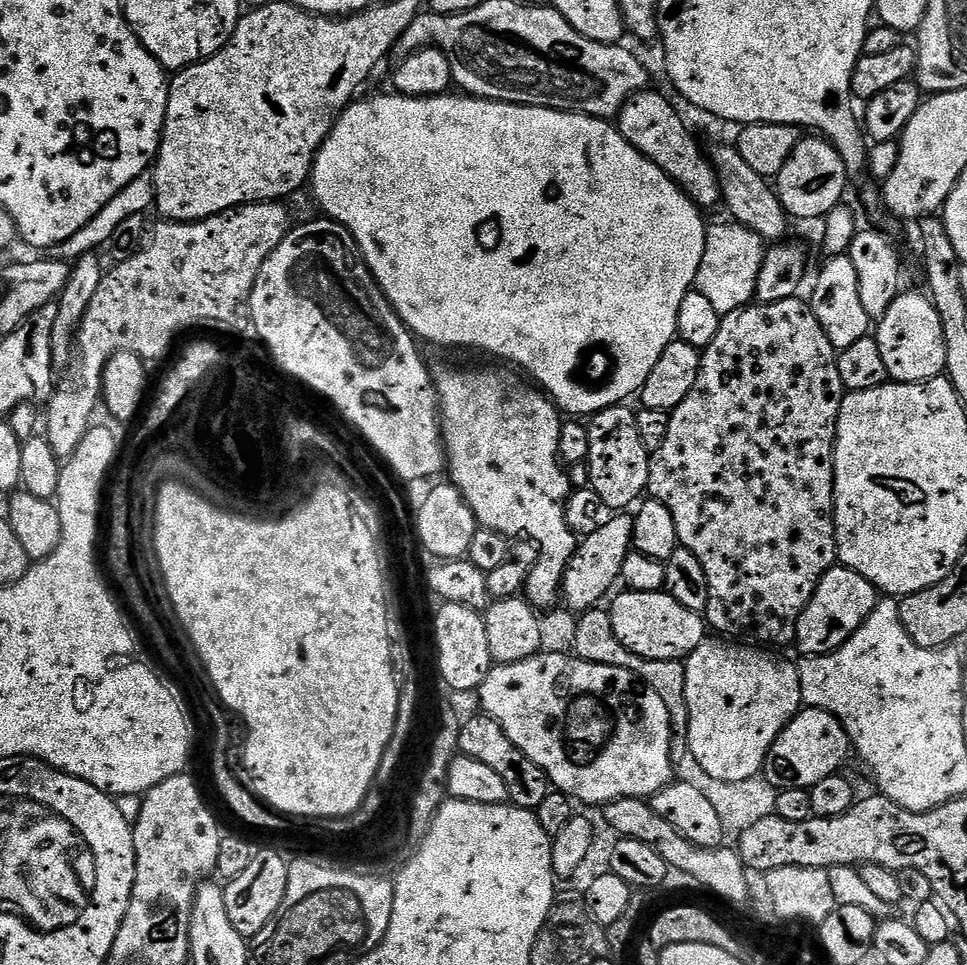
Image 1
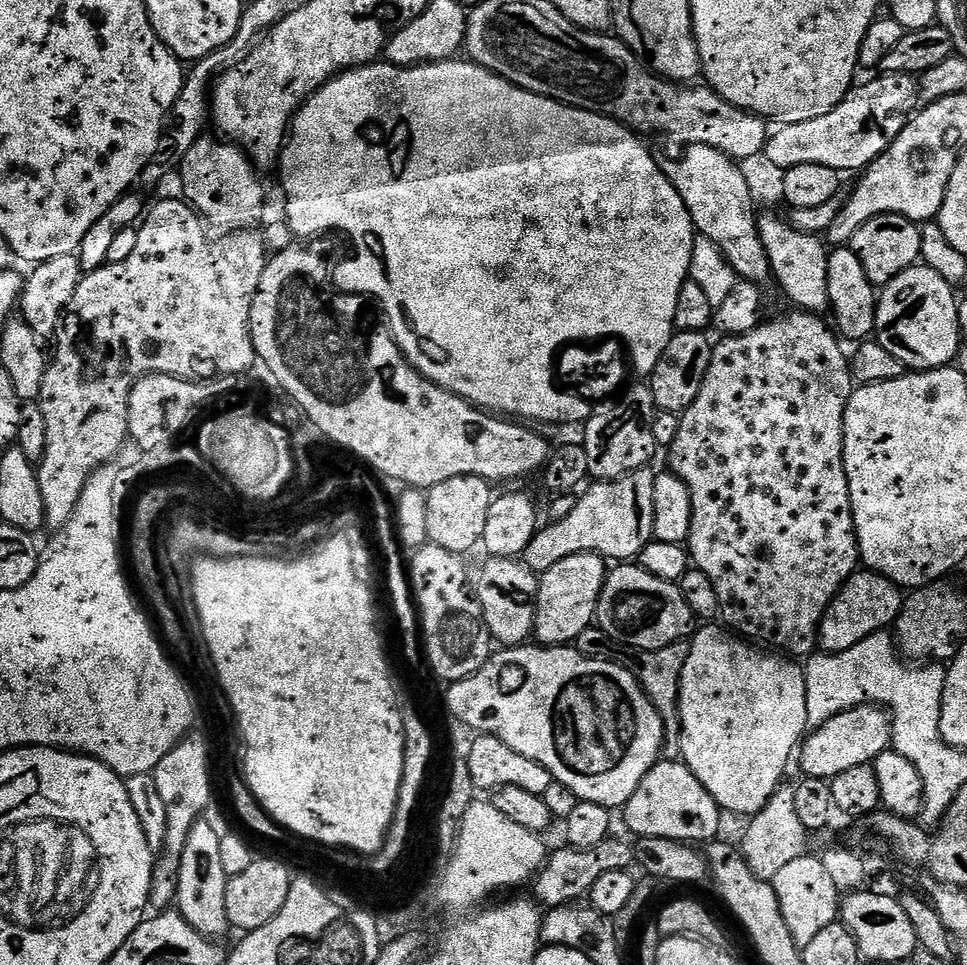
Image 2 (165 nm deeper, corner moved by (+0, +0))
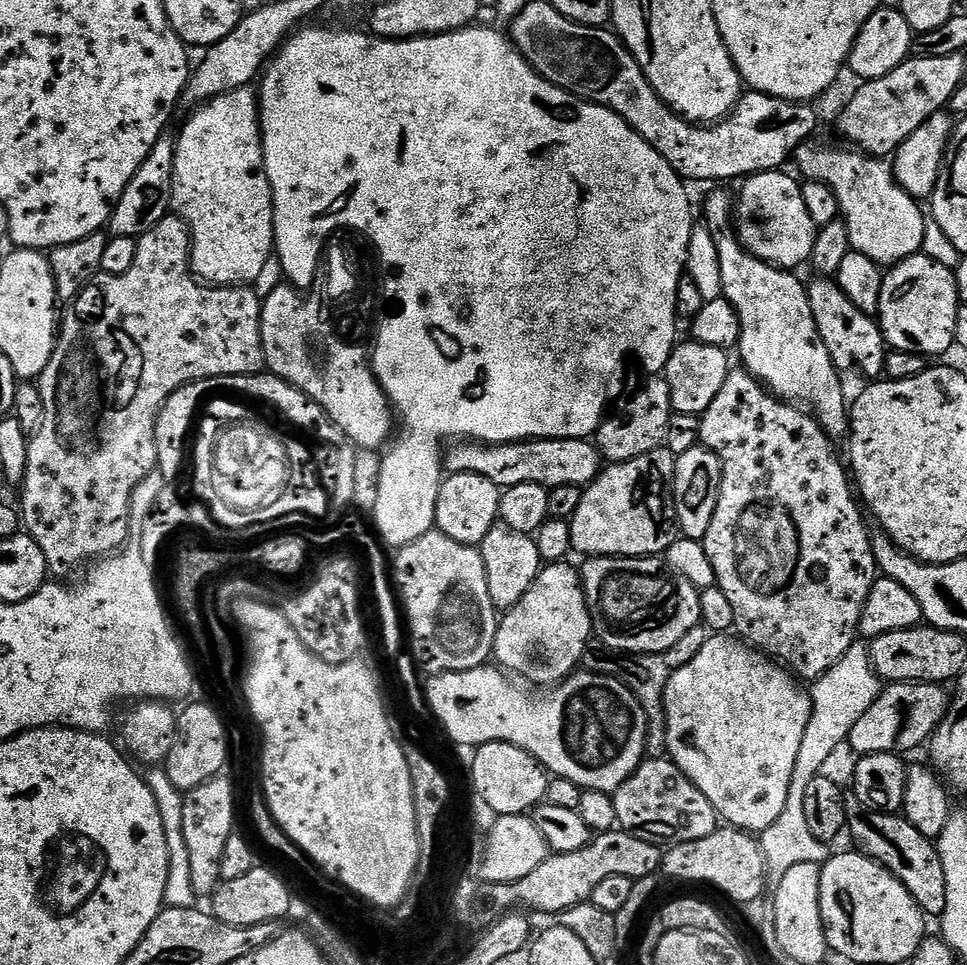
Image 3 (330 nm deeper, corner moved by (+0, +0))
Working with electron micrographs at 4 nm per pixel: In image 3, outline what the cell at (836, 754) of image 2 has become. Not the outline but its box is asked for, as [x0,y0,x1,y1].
[847,683,949,756]

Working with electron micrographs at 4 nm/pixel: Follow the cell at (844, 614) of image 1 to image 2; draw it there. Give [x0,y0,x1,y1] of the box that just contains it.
[819,570,905,654]

